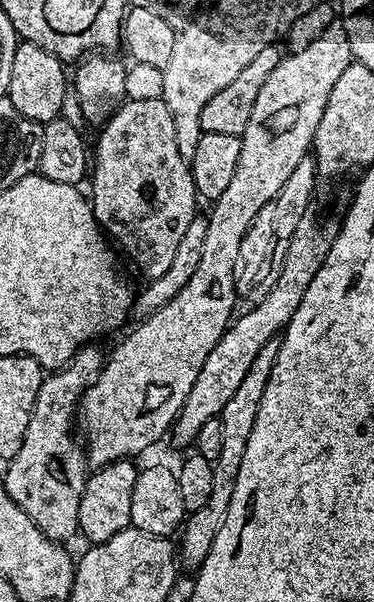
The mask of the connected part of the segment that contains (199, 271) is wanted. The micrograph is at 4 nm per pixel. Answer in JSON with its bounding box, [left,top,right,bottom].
[75,21,351,467]

